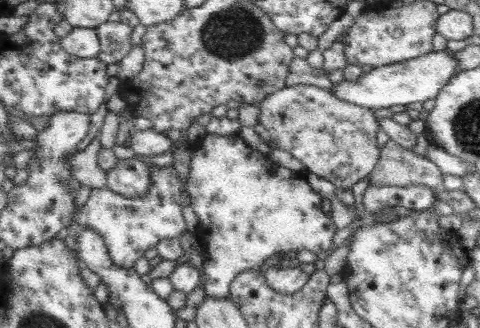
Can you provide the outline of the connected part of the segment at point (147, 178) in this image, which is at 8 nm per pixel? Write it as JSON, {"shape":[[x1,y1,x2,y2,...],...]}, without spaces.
{"shape":[[120,159,116,168,107,172,107,187,118,194,138,198,147,195,152,179,146,159]]}

